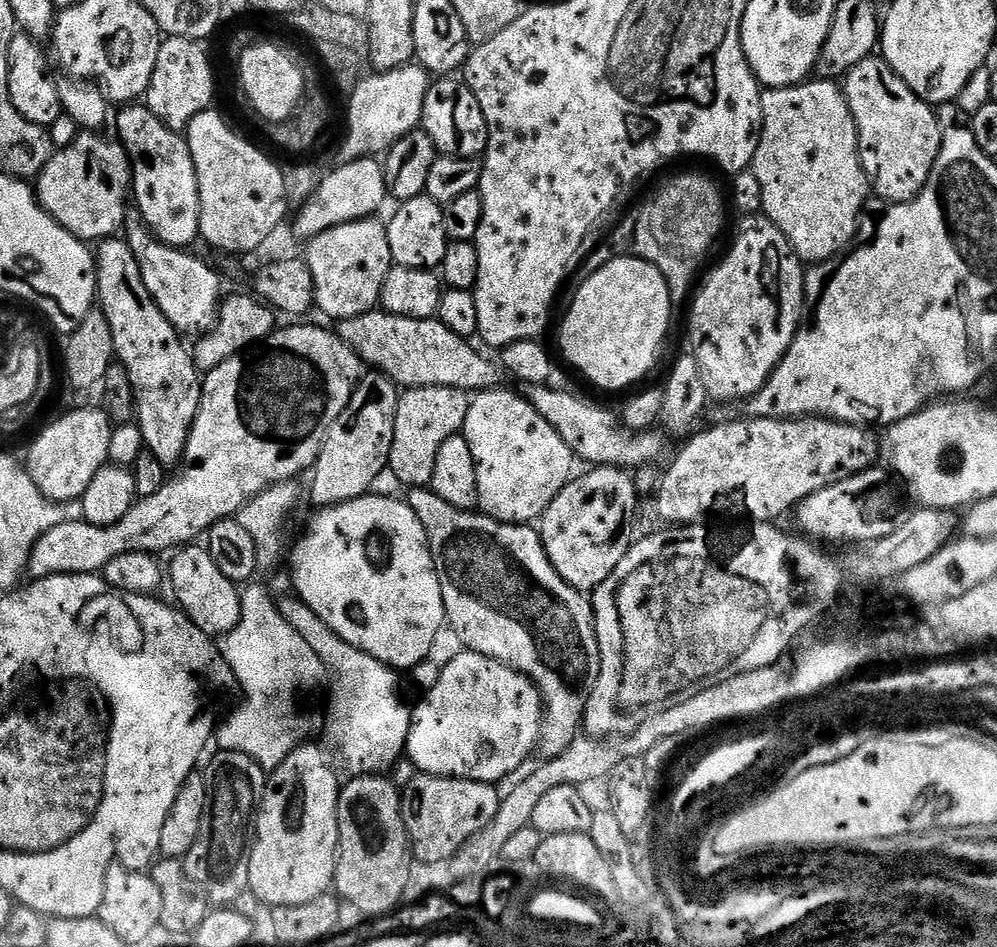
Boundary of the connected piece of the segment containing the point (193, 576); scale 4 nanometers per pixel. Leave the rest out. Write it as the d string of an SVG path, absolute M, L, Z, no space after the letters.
M185 546L173 556L176 557L172 560L172 572L170 568L170 584L172 580L172 592L176 595L177 602L186 611L193 612L188 614L197 621L204 620L203 627L209 633L224 634L236 628L244 609L242 592L239 587L236 589L235 582L227 576L229 573L222 567L221 561L214 559L204 546Z

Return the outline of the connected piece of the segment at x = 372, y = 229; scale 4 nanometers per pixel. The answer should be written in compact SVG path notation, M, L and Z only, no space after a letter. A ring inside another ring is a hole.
M369 218L366 220L352 220L349 224L337 224L334 228L328 228L325 232L319 233L315 237L316 240L312 244L312 257L307 257L306 263L310 274L314 278L314 286L316 287L316 303L315 307L317 309L321 308L333 322L341 322L343 320L354 319L358 315L362 315L364 312L373 311L380 303L380 291L382 286L386 282L388 277L388 272L394 266L394 261L392 259L392 251L390 250L390 238L388 237L388 229L383 223L379 224L379 219Z

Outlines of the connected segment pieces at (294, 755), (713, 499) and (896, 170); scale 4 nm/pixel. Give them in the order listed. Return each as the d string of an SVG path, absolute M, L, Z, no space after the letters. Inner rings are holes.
M301 743L276 769L270 772L264 786L256 834L250 853L250 882L264 888L267 903L301 904L325 895L336 879L336 862L340 846L340 790L342 780L336 777L328 756L316 744Z
M753 415L752 420L732 420L729 424L716 424L713 428L708 428L705 432L700 432L677 456L669 468L668 473L664 476L664 481L660 484L660 489L656 494L656 512L665 521L668 526L683 526L699 521L704 518L707 512L712 512L715 508L740 508L744 507L749 512L751 519L756 522L776 522L779 516L784 516L793 511L796 505L801 504L810 494L822 490L839 480L847 480L854 474L865 472L866 469L873 467L876 460L876 440L867 432L866 429L860 428L856 424L846 424L842 420L833 420L822 416L797 416L795 418L777 418L774 416L757 416Z
M879 54L867 56L862 62L858 62L858 66L854 66L854 70L843 77L842 87L850 106L850 114L856 123L860 161L868 176L871 191L891 204L910 202L926 186L930 170L940 153L942 123L932 113L935 112L933 105L916 97L914 90L910 90L910 86L906 86L906 82L902 82L902 78L894 74L894 70L890 70L888 63Z

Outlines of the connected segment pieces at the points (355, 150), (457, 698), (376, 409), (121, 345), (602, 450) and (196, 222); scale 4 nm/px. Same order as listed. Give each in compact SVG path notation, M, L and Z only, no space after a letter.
M404 64L389 72L379 70L365 75L350 92L348 100L348 133L336 152L336 160L347 162L379 157L379 152L395 149L399 140L421 127L424 99L430 87L430 73L419 64Z
M460 650L460 653L441 670L436 685L425 694L424 701L412 708L412 725L408 735L406 756L407 759L412 759L412 764L416 767L415 771L425 776L453 776L459 780L477 780L487 784L496 784L506 779L511 772L518 771L527 762L528 755L537 751L540 743L540 725L543 720L544 705L540 699L540 689L536 687L534 681L523 676L521 672L517 672L509 664L504 664L500 660L491 660L489 656L484 656L481 652Z
M372 370L368 373L369 376L362 377L353 387L346 410L342 410L342 414L334 418L334 426L330 426L330 430L324 435L324 442L320 446L320 453L314 465L316 477L312 480L312 496L317 500L317 505L344 504L347 500L369 495L375 489L372 487L375 486L376 479L388 468L390 450L394 446L394 422L402 392L395 381L383 372Z
M109 238L99 241L94 255L98 304L108 317L115 359L124 363L124 368L132 379L131 387L135 391L138 405L138 423L140 431L145 435L147 451L164 464L168 464L170 460L179 461L188 445L192 424L202 406L202 376L196 367L193 353L190 348L188 352L187 346L180 341L183 340L181 333L177 332L175 326L166 318L166 314L162 314L150 290L146 290L146 282L142 282L142 270L138 270L138 262L127 239Z
M529 384L526 388L526 399L535 406L538 414L558 430L562 442L572 451L573 457L585 460L588 466L615 466L625 470L637 470L643 464L656 460L664 452L663 431L633 430L622 422L608 408L587 400L584 396L575 396L564 388L552 388L548 384Z
M132 102L127 106L121 107L119 109L120 113L115 113L114 116L114 124L116 120L116 132L118 135L119 143L123 144L124 149L128 152L128 162L132 165L132 183L130 185L131 195L134 197L134 204L140 207L140 212L138 212L139 219L143 220L145 224L147 224L148 229L155 234L159 240L164 243L170 245L172 248L182 248L187 249L188 244L192 244L195 240L198 240L200 236L200 191L198 190L198 178L196 177L196 167L194 166L194 162L192 161L192 155L190 154L190 150L188 149L188 141L185 139L183 135L177 129L166 127L160 119L156 115L153 114L152 111L148 107L146 107L143 103L140 102Z

